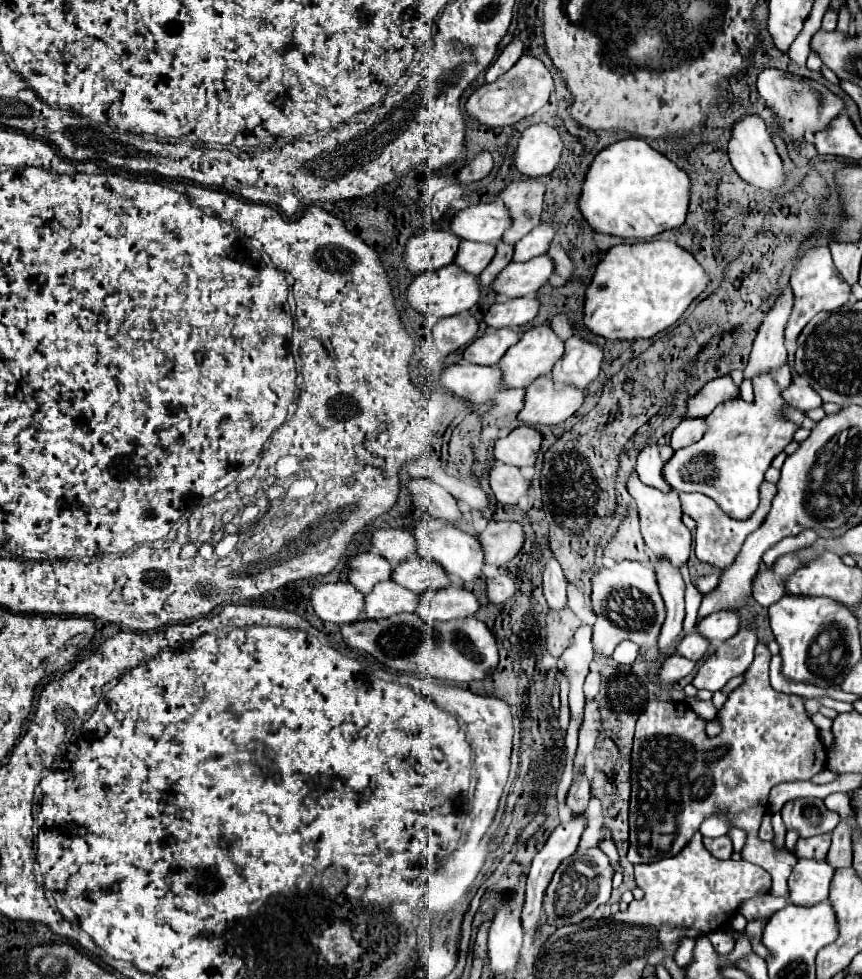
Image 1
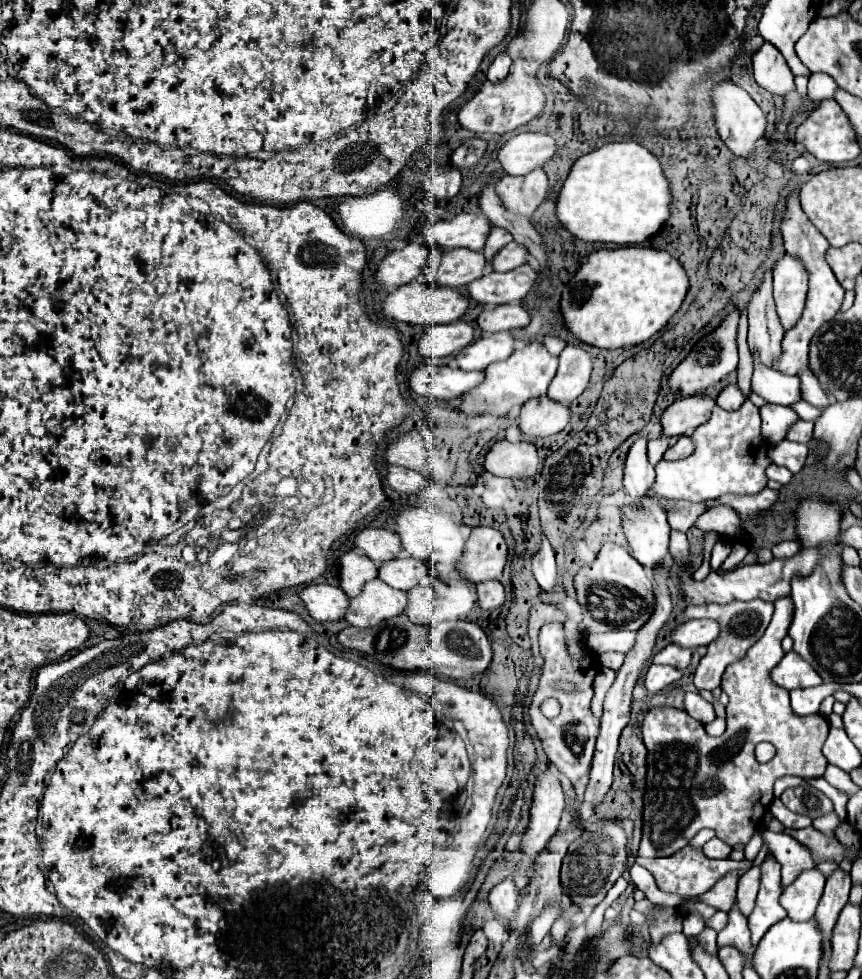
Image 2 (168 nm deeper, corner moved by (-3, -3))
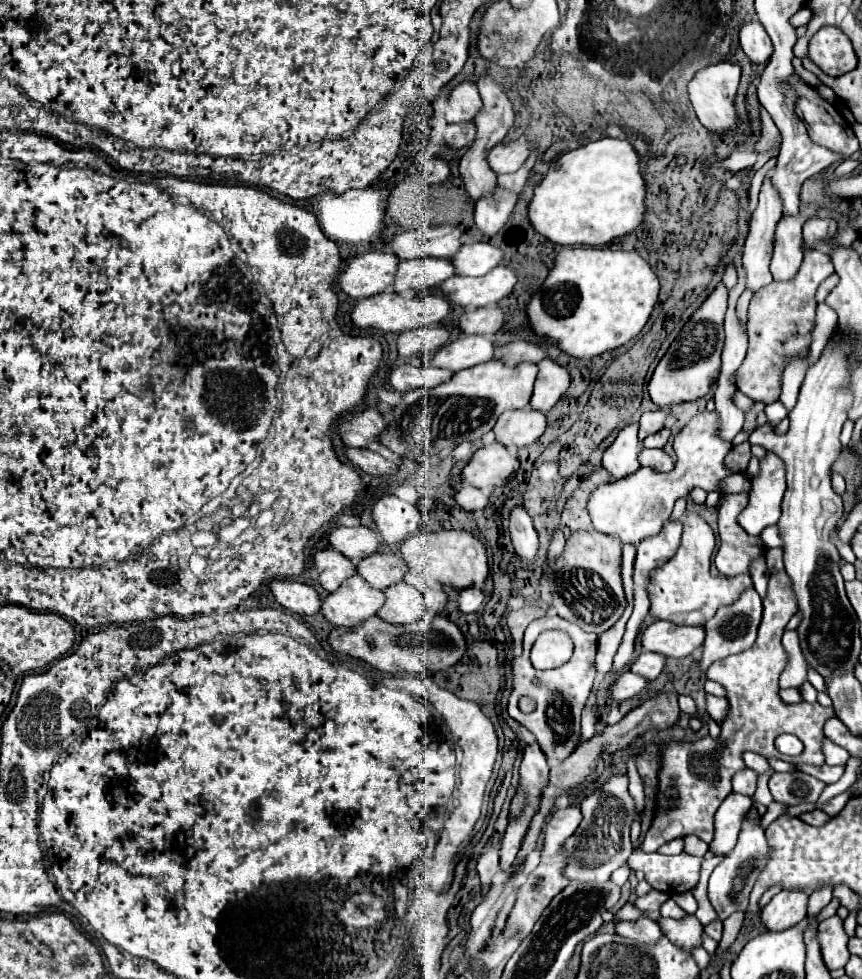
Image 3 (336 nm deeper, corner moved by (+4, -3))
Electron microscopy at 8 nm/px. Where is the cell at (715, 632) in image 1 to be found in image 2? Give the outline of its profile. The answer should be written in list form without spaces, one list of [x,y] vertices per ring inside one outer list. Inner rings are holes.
[[[686,620],[672,628],[670,638],[672,644],[694,650],[698,646],[710,644],[712,640],[716,640],[718,634],[720,634],[720,626],[714,620]]]

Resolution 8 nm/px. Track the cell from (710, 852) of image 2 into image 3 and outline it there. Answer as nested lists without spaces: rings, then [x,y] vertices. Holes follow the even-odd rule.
[[[685,836],[683,840],[685,840],[685,852],[691,856],[705,856],[709,850],[709,844],[705,844],[697,836]]]

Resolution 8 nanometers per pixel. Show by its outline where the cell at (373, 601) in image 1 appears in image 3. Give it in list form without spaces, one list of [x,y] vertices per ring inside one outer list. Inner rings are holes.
[[[351,576],[341,584],[337,592],[323,600],[321,610],[333,626],[353,628],[375,616],[381,604],[385,604],[385,592],[365,584],[361,576]]]

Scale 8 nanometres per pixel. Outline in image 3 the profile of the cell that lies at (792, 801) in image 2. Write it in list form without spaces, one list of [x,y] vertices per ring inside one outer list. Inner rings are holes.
[[[795,772],[795,774],[773,774],[769,778],[769,790],[773,794],[773,798],[785,806],[795,806],[795,804],[803,804],[803,802],[817,802],[817,798],[821,796],[825,784],[821,784],[821,780],[803,774],[803,772]]]

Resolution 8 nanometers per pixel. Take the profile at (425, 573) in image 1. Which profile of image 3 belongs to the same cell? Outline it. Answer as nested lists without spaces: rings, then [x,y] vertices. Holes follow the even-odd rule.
[[[371,554],[357,564],[357,574],[363,576],[373,588],[385,590],[391,584],[397,584],[405,576],[407,562],[399,554]]]

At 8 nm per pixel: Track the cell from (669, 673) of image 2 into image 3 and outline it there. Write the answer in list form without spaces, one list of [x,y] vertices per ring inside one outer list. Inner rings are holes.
[[[623,672],[617,682],[611,686],[611,698],[621,702],[621,700],[627,700],[627,698],[633,698],[637,696],[639,692],[643,692],[647,688],[649,680],[641,678],[641,676],[635,676],[635,672]]]

